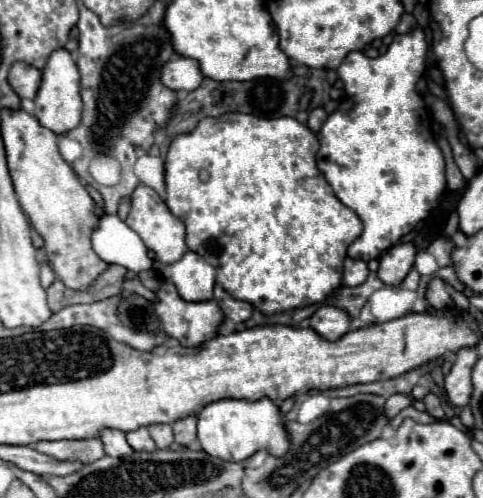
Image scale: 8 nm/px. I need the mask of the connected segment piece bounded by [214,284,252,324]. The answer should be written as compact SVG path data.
M214 286L214 300L218 302L220 310L224 312L226 318L230 318L232 322L240 324L240 322L246 322L250 316L252 316L252 306L248 302L242 302L242 300L234 300L222 286Z

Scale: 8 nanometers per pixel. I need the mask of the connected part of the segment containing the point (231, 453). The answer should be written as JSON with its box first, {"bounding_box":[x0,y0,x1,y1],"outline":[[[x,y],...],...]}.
{"bounding_box":[198,398,290,462],"outline":[[[270,398],[258,402],[218,400],[208,404],[198,414],[198,442],[206,454],[230,462],[242,462],[258,450],[266,450],[274,458],[280,458],[290,450],[290,434],[284,426],[282,412]]]}

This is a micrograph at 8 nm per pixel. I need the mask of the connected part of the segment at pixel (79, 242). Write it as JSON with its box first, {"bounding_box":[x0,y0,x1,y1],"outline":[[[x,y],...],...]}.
{"bounding_box":[2,110,110,290],"outline":[[[2,110],[2,138],[8,154],[8,170],[14,182],[16,196],[20,200],[22,210],[30,218],[34,230],[42,236],[44,252],[58,280],[62,280],[64,286],[72,290],[90,290],[92,282],[110,266],[102,258],[98,258],[98,254],[92,250],[92,244],[90,244],[90,236],[98,226],[98,216],[94,214],[96,202],[90,198],[88,190],[82,186],[72,166],[64,162],[64,158],[60,156],[58,140],[54,132],[50,132],[48,128],[42,128],[34,116],[30,116],[24,110]]]}

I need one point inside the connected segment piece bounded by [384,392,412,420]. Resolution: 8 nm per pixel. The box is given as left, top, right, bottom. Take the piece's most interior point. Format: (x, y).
(396, 402)

